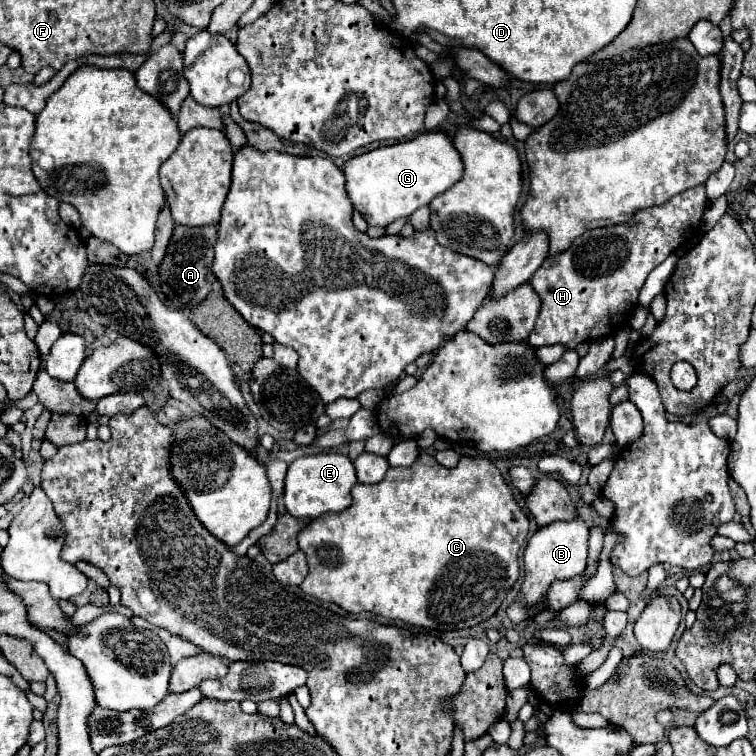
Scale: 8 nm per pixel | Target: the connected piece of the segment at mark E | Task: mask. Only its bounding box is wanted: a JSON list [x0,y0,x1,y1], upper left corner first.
[283,451,357,519]

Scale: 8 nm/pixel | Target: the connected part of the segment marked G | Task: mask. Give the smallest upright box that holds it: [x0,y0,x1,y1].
[343,133,463,227]

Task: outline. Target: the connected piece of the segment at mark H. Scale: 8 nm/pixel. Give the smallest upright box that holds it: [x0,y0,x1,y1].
[527,185,707,349]

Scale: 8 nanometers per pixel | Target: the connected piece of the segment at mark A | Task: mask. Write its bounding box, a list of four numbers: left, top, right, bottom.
[157,225,215,311]

